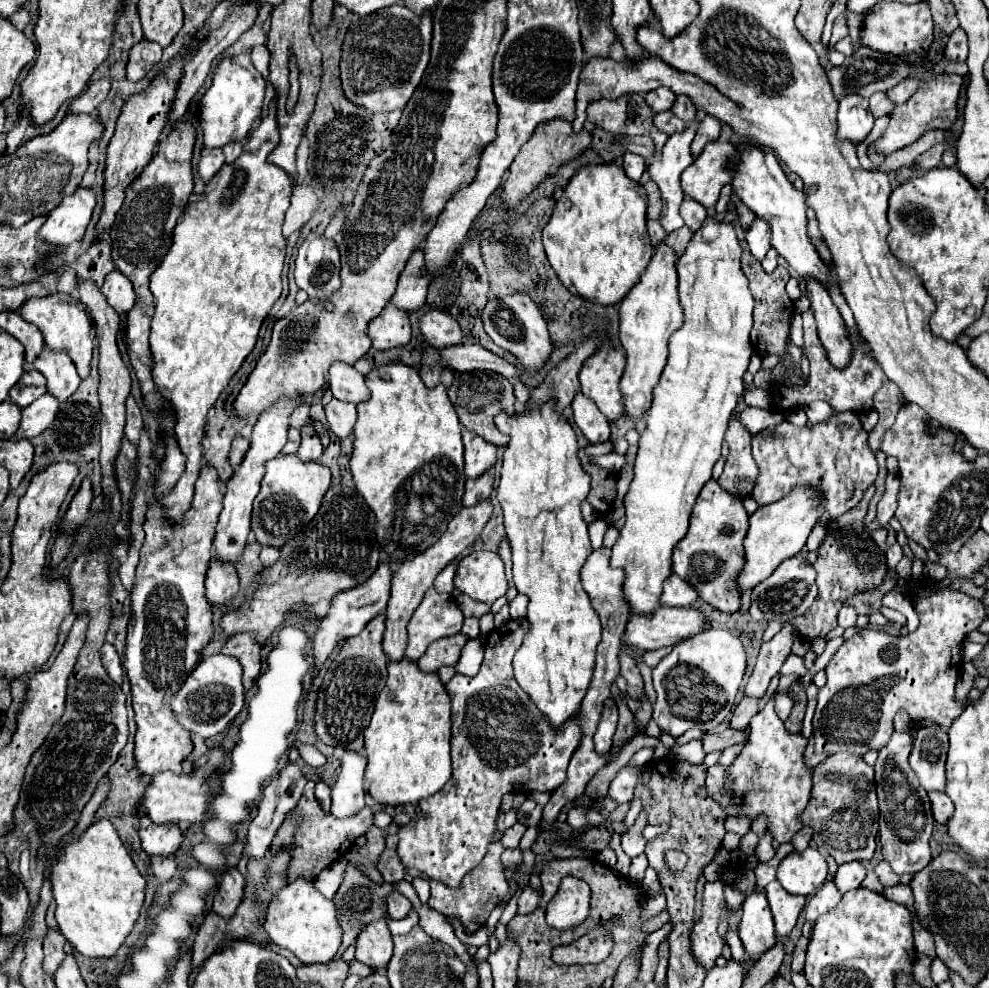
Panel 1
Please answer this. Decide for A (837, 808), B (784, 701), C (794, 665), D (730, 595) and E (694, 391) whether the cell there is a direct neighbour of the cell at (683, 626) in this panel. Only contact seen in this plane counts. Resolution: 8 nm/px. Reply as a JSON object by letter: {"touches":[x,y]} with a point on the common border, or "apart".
{"A":"apart","B":"apart","C":"apart","D":{"touches":[674,606]},"E":{"touches":[646,614]}}

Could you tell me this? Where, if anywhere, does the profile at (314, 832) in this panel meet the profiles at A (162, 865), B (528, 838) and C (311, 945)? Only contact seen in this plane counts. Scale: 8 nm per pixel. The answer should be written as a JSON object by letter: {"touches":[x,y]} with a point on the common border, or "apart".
{"A":"apart","B":"apart","C":{"touches":[298,877]}}

